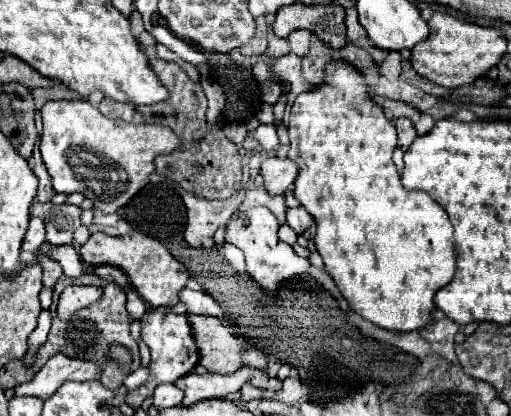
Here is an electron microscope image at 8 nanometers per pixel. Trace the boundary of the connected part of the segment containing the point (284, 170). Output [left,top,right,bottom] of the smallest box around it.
[262,157,300,195]

